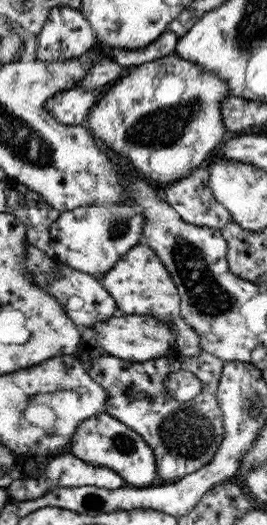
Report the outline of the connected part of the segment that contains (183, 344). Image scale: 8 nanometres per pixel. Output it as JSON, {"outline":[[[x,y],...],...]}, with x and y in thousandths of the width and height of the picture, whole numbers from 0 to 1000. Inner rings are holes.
{"outline":[[[554,467],[494,469],[371,533],[390,552],[404,552],[404,560],[427,568],[434,587],[464,598],[554,598],[640,623],[655,632],[659,674],[704,680],[734,678],[757,669],[738,636],[667,598],[674,570],[629,516]]]}

